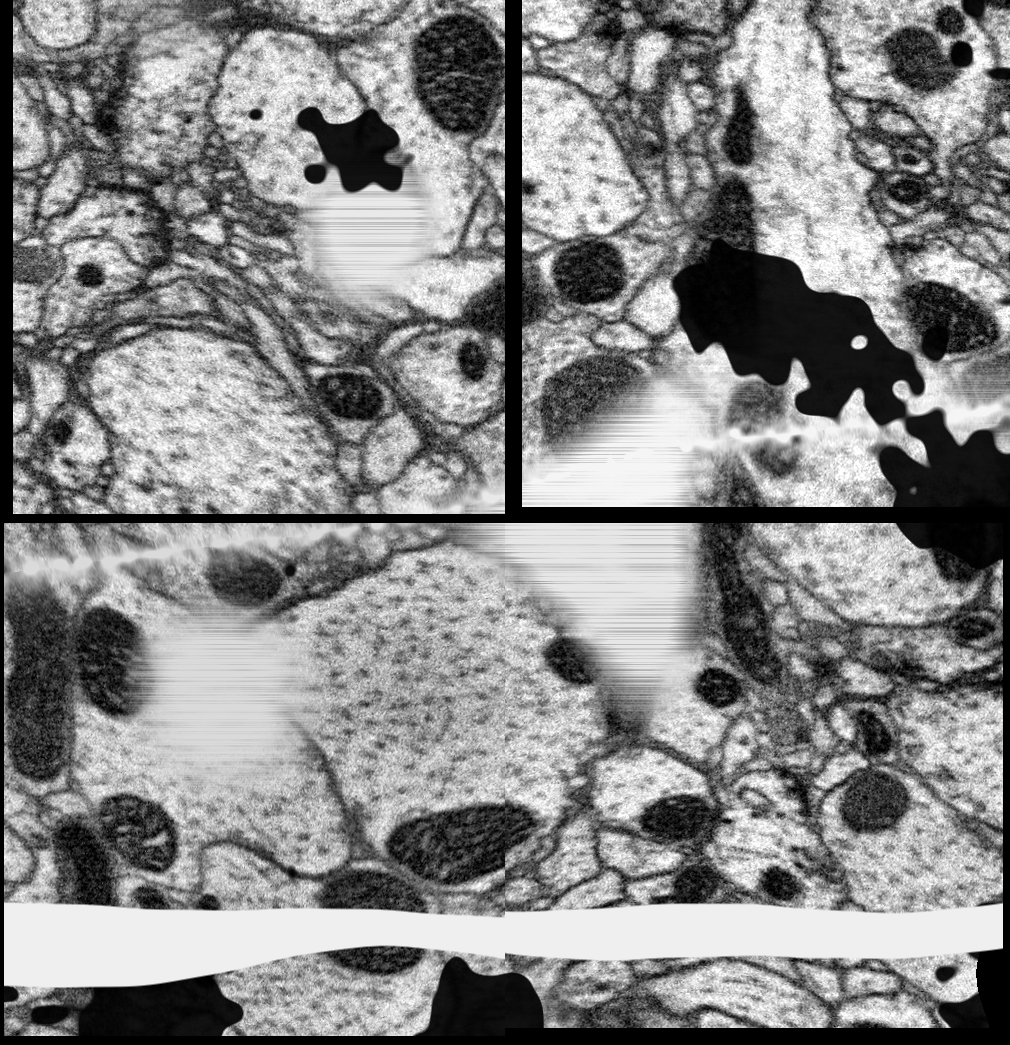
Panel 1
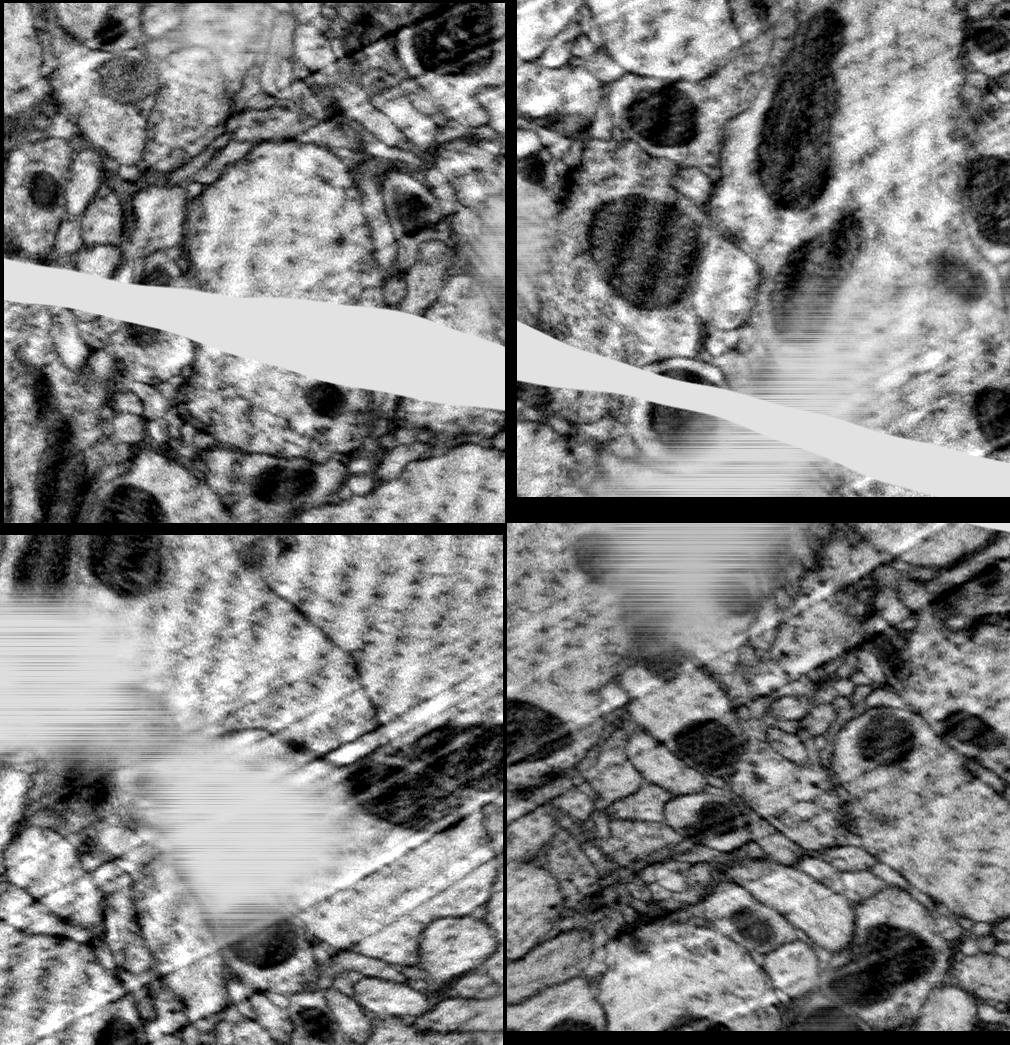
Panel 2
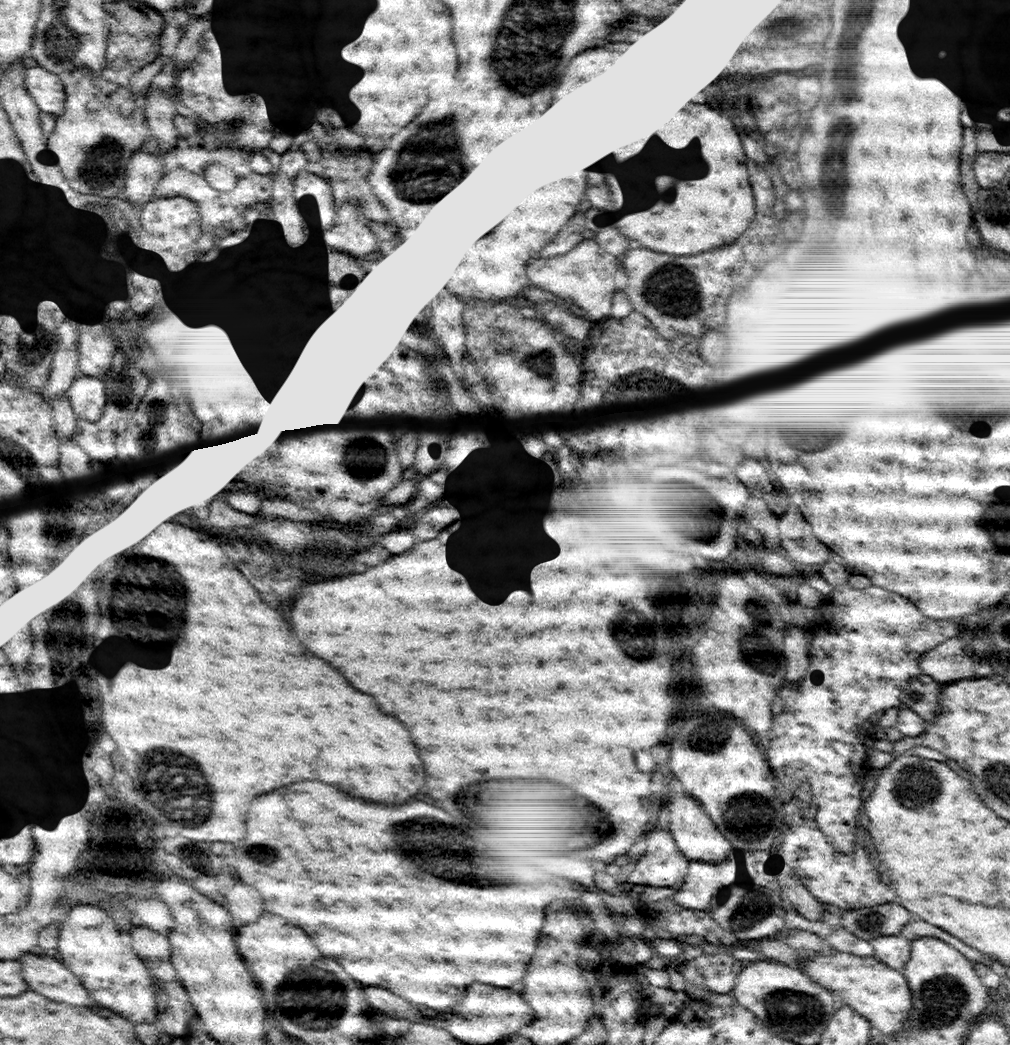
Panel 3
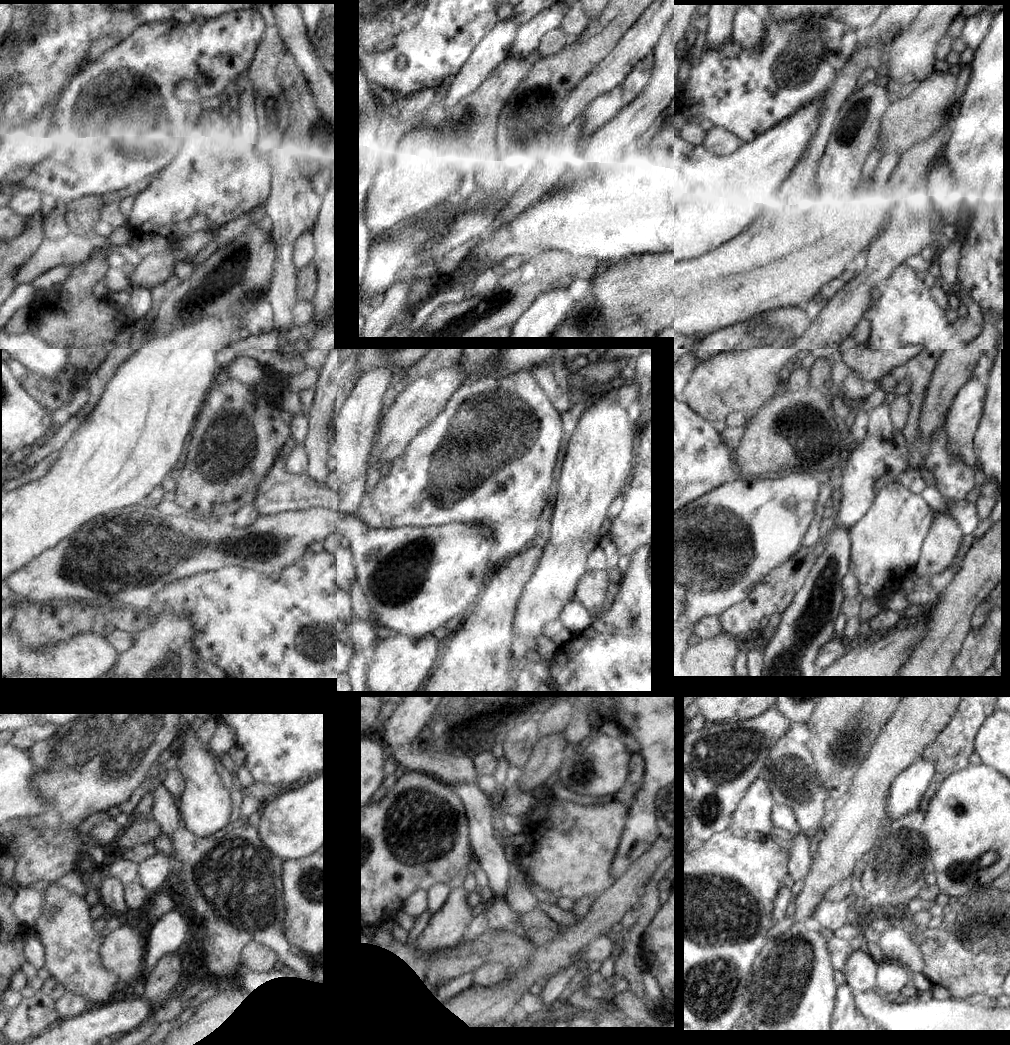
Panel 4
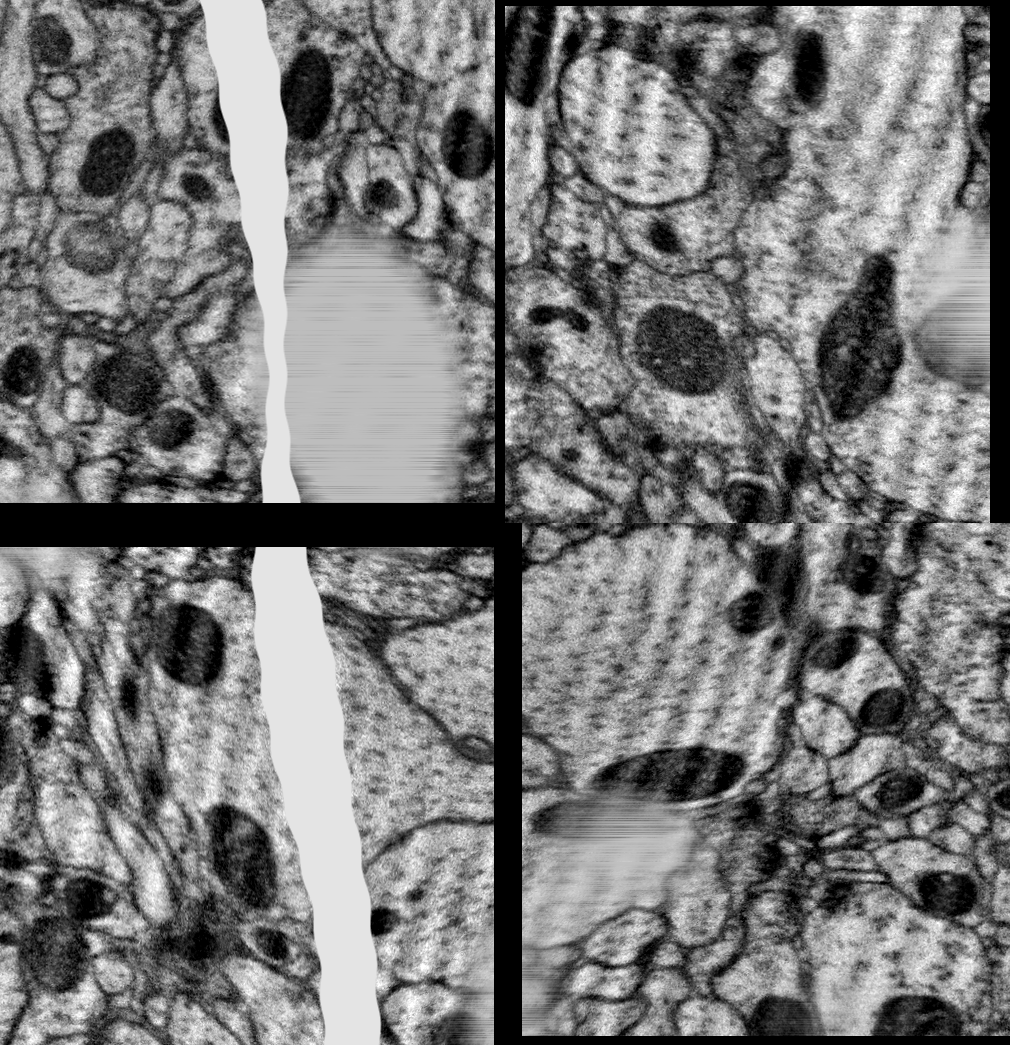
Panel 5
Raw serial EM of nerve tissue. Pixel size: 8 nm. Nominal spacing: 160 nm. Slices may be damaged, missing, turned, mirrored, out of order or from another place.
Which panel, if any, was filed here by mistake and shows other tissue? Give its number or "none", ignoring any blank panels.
4

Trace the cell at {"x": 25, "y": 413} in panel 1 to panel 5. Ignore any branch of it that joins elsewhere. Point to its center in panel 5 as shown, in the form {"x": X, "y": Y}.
{"x": 80, "y": 408}

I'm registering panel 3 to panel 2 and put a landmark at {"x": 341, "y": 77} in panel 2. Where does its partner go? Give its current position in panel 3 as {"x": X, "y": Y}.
{"x": 326, "y": 215}

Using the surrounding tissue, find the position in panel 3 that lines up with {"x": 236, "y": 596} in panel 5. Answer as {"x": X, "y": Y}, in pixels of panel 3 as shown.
{"x": 205, "y": 551}

